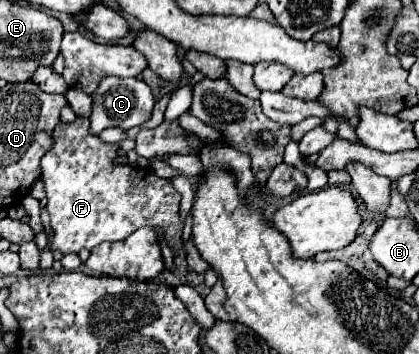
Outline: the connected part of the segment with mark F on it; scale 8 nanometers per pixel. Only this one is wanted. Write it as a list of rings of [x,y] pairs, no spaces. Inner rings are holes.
[[[77,117],[73,123],[59,123],[53,131],[53,147],[43,155],[43,183],[47,191],[47,211],[51,217],[53,227],[53,249],[67,253],[79,253],[81,249],[93,249],[103,241],[121,241],[127,239],[141,227],[163,229],[165,243],[173,253],[183,249],[183,221],[179,215],[181,195],[179,191],[167,181],[157,177],[151,171],[137,171],[125,165],[113,165],[115,149],[119,145],[107,145],[99,137],[87,133],[89,119]]]

